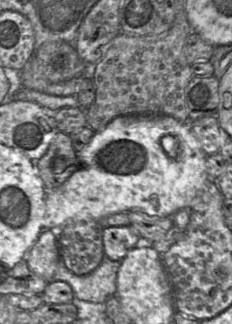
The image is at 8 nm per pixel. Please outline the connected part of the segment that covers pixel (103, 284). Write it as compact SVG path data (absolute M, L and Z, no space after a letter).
M105 256L94 271L78 276L59 262L53 281L67 283L78 300L104 304L106 300L116 294L119 267L120 262L112 261Z

